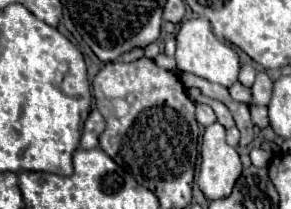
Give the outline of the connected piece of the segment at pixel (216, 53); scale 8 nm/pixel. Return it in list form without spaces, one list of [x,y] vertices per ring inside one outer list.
[[[194,18],[182,24],[182,28],[176,34],[176,66],[182,72],[196,74],[208,82],[216,82],[222,86],[232,86],[238,80],[240,62],[234,48],[230,48],[226,42],[218,40],[206,20]]]

